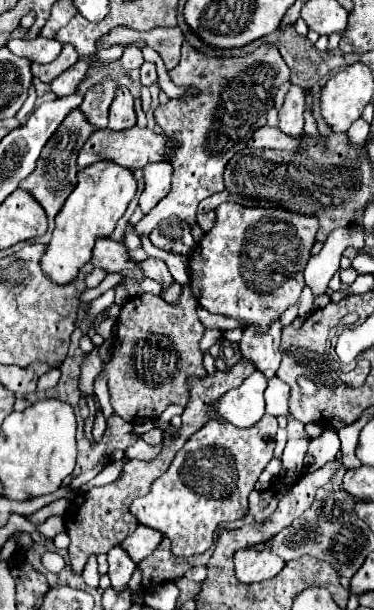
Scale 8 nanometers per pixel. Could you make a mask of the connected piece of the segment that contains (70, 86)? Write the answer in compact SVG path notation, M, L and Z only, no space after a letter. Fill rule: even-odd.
M95 55L91 57L79 57L79 63L71 65L65 73L61 73L53 83L51 83L51 91L57 95L57 97L65 97L65 95L71 95L77 91L77 85L83 81L85 73L87 73L87 61L89 59L95 59Z

